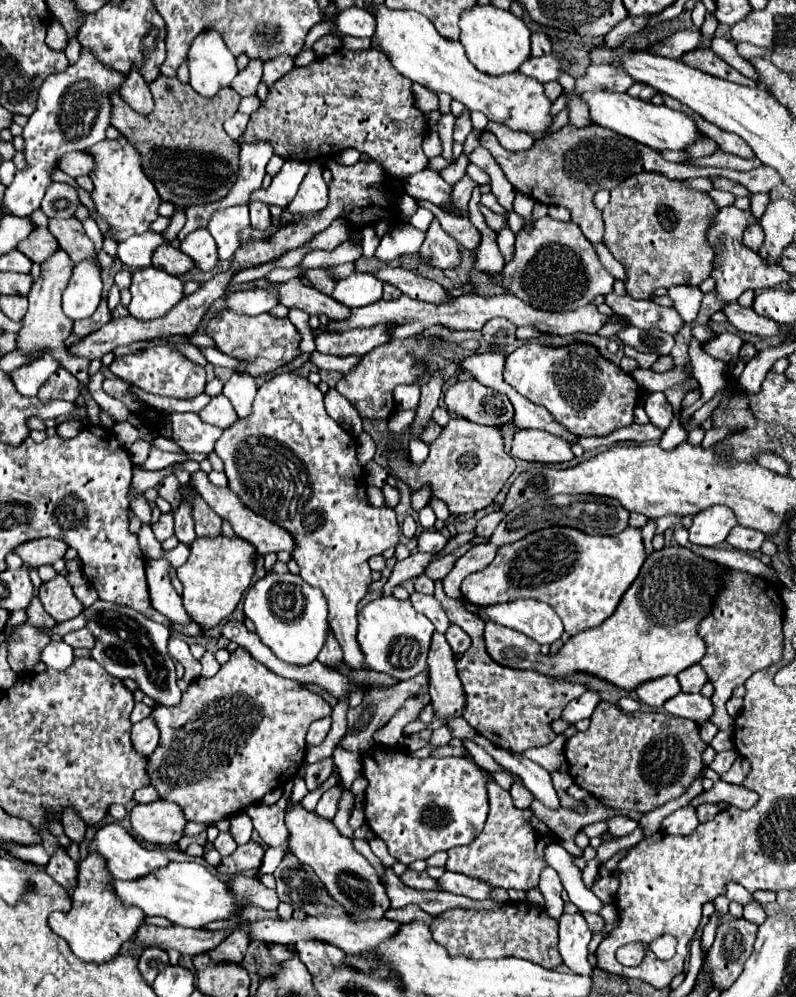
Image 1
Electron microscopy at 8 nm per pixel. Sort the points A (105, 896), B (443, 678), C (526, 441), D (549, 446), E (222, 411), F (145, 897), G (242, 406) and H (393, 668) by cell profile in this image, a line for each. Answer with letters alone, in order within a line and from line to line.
A
B
C D
E
F
G
H

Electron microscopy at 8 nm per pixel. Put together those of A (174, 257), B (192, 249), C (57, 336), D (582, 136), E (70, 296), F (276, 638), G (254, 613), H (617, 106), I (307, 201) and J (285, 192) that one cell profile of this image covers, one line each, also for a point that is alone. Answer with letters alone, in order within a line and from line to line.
A
B
C
D
E
F G
H
I
J

